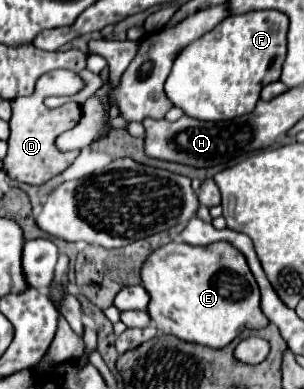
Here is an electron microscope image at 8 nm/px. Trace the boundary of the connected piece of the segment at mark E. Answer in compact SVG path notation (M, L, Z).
M172 241L158 247L144 261L140 279L150 297L146 313L160 333L222 349L240 331L268 325L268 319L260 311L260 293L248 263L228 241L218 241L208 247Z

